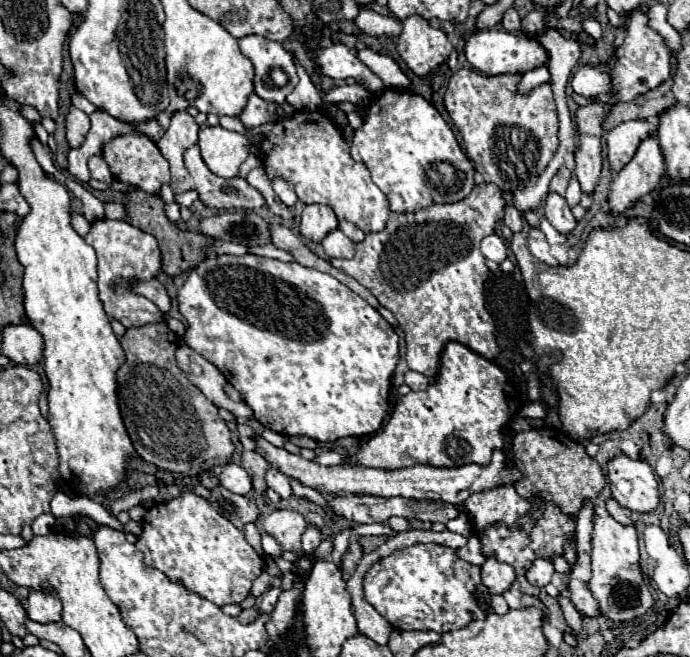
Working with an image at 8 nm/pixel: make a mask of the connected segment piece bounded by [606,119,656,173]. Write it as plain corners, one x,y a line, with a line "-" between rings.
634,119
634,121
626,121
620,123
618,127
614,127
606,141
608,141
608,161
612,171
620,171
636,153
638,145
652,137
656,133
656,127
644,119

